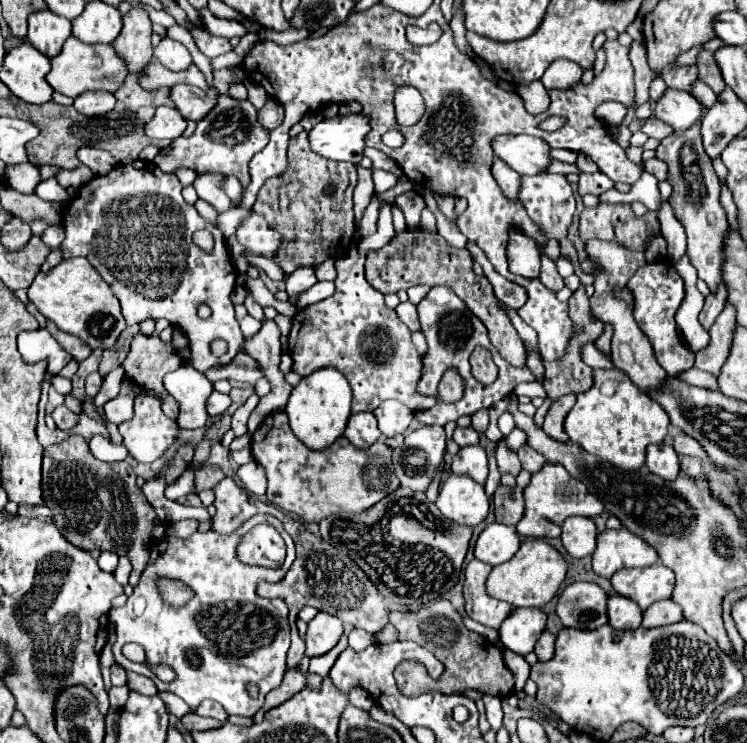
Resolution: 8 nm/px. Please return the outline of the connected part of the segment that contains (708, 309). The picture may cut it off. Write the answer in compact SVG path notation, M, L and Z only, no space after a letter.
M724 282L718 286L718 292L710 292L710 294L706 296L704 308L702 308L702 312L700 312L700 324L702 324L706 330L714 324L714 320L716 320L718 314L722 312L722 308L724 308L724 304L726 304L726 298L728 298L728 292L726 292L726 284L724 284Z

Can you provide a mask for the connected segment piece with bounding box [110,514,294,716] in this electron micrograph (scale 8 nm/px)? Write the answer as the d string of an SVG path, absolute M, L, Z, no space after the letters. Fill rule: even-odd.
M256 514L248 522L244 522L244 526L232 536L218 536L216 532L206 532L206 534L196 532L190 538L176 538L172 534L164 534L160 538L160 544L162 546L158 546L158 548L164 548L164 550L158 554L156 560L148 562L148 566L142 572L142 578L140 578L138 586L134 588L132 596L128 596L126 604L122 608L110 610L110 622L116 628L116 642L112 646L116 664L120 664L126 670L132 670L132 672L138 672L138 674L144 674L144 676L152 678L156 682L158 690L174 692L192 710L196 710L202 704L202 700L210 698L210 700L220 702L228 714L254 716L256 710L264 704L264 696L270 690L274 690L276 686L280 686L280 682L282 682L282 678L284 678L284 674L288 670L288 666L286 666L286 652L288 652L288 646L290 646L290 626L288 626L288 608L286 608L286 604L282 600L260 598L256 594L256 586L264 578L282 580L282 576L288 572L290 564L294 562L294 542L292 542L292 538L288 536L288 532L282 528L282 524L274 516L270 516L270 514ZM258 524L274 526L280 532L280 536L284 538L286 546L288 546L288 556L286 556L284 564L280 568L276 568L276 570L274 568L250 568L250 564L242 564L238 560L238 554L236 554L238 540L246 532L250 532L250 528L254 528ZM158 576L184 580L190 588L194 588L196 596L190 602L186 602L182 608L168 608L162 602L162 598L160 598L160 594L156 590L156 578ZM154 606L158 606L158 610L162 610L166 614L154 614ZM124 642L138 642L144 648L144 652L146 652L148 664L130 662L122 654L122 644ZM158 664L166 664L166 666L170 666L176 672L174 682L166 684L166 682L158 680L158 676L148 668L148 666L158 666ZM248 682L254 682L260 688L258 698L252 698L248 694L248 690L246 690Z

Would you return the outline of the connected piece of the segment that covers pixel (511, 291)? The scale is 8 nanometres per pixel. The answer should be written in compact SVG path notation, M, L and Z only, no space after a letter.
M468 242L466 248L468 248L468 252L472 254L472 258L476 258L481 264L484 275L489 280L490 284L494 286L494 292L496 292L498 300L502 300L502 302L504 302L508 308L512 308L512 310L522 308L522 306L526 304L526 300L528 300L526 290L524 290L522 286L518 286L518 284L504 279L504 277L499 275L489 262L486 254L484 254L476 244Z

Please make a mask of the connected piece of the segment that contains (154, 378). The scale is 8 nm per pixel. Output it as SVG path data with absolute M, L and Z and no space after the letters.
M136 334L130 346L126 360L122 362L124 376L140 388L152 390L162 398L162 410L166 416L176 418L178 408L174 408L174 398L164 390L162 378L164 374L176 370L182 360L174 354L170 344L164 344L158 336Z

